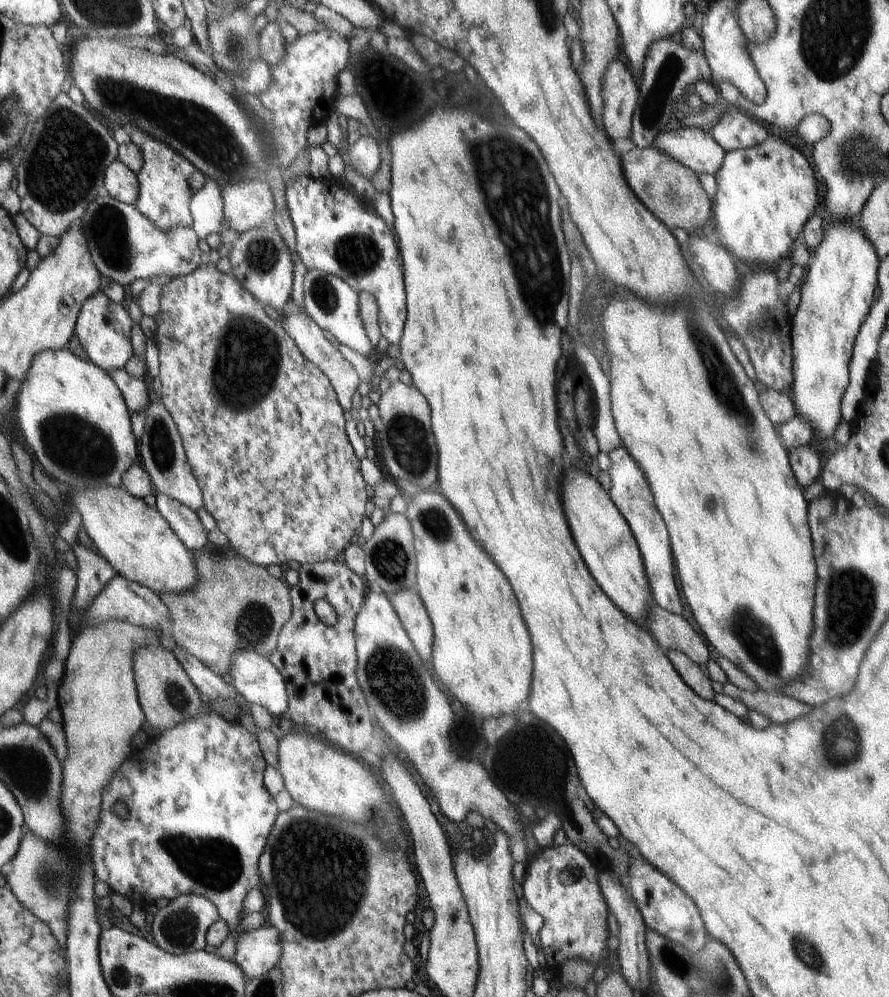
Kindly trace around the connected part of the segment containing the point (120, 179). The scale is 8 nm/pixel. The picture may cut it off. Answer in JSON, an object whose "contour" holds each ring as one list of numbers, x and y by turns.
{"contour":[[118,159,106,168,104,186,110,196,127,205,134,205,138,198,139,188,136,174]]}

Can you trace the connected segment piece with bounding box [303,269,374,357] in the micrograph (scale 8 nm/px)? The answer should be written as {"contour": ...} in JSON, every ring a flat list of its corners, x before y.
{"contour":[[308,270,303,282,304,310,323,330,334,335,340,343,362,356,368,357,374,350,363,320,359,313,359,292,356,292,345,280,321,270]]}

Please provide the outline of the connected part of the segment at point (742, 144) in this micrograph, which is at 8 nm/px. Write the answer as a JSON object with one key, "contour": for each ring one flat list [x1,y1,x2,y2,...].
{"contour":[[731,106,726,108,728,110,724,110,723,117,710,132,726,153,752,148,762,144,769,137,764,126,756,122,756,118,740,108]]}

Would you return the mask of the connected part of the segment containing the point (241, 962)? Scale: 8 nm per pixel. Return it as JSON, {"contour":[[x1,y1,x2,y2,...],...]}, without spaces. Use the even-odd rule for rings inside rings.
{"contour":[[274,927,242,931,235,943,234,961,248,981,266,974,280,960,279,934]]}

